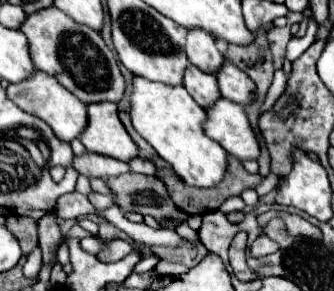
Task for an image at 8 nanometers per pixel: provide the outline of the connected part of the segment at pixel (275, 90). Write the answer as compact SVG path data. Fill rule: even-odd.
M280 68L275 70L272 85L268 90L264 105L259 110L259 115L272 109L276 100L284 93L286 81L287 79L283 69Z

